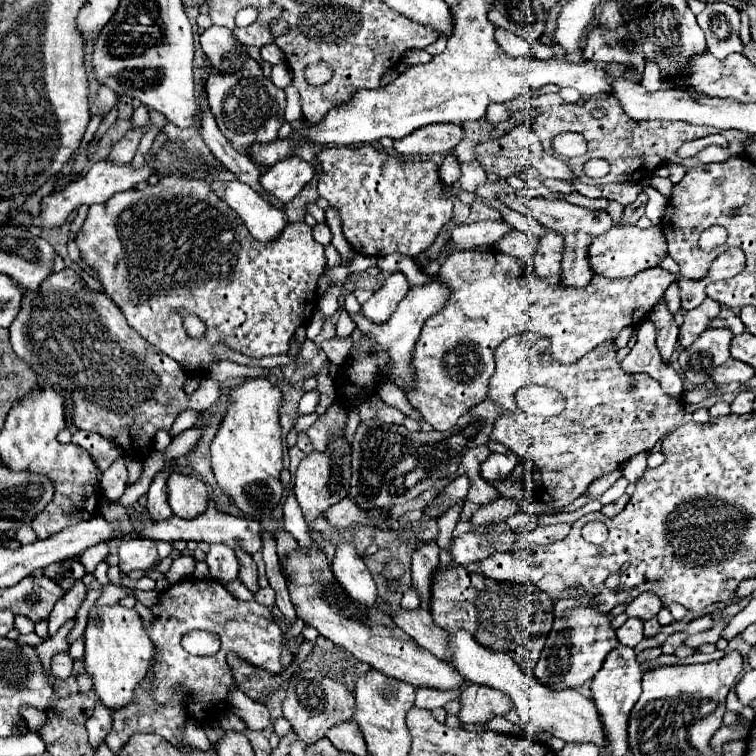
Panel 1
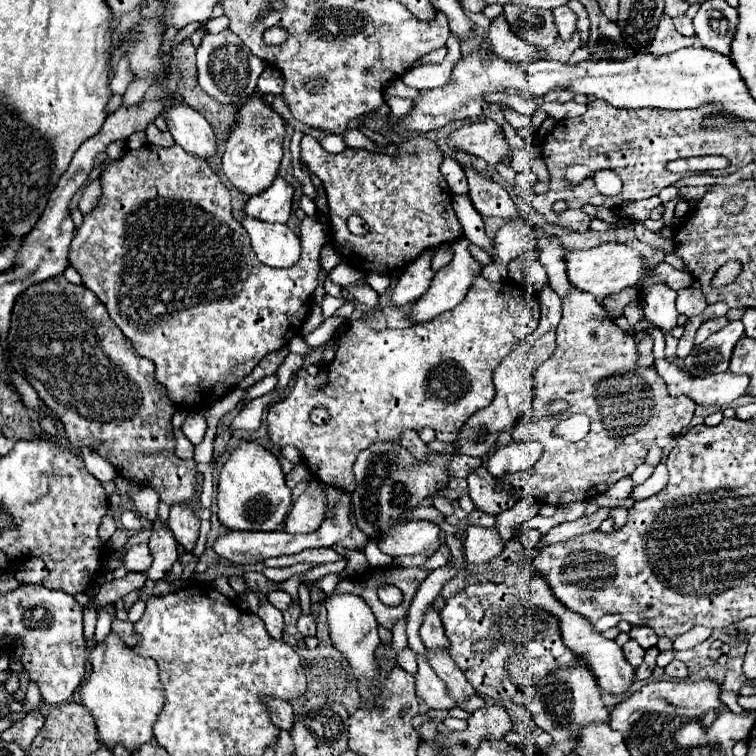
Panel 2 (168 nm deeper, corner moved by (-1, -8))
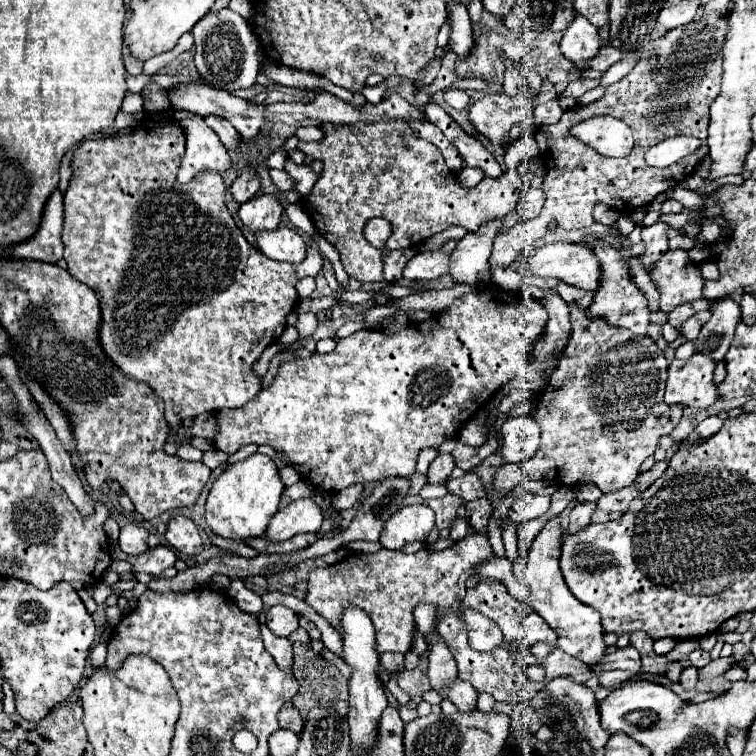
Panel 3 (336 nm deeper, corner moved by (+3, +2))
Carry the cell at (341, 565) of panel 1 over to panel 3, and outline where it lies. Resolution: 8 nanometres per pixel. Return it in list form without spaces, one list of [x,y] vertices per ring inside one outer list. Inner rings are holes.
[[[356,605],[344,607],[344,613],[340,617],[340,635],[342,635],[342,659],[346,665],[352,669],[352,675],[348,679],[350,683],[350,713],[348,713],[348,725],[350,725],[350,739],[352,739],[352,751],[356,747],[372,745],[376,739],[376,727],[382,709],[388,707],[382,683],[378,679],[378,669],[380,669],[380,655],[376,651],[376,633],[370,617],[364,613],[364,609]]]

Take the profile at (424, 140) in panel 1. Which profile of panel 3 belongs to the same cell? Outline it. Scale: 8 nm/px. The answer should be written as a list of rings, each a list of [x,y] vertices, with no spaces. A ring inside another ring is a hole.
[[[524,91],[518,97],[506,97],[504,93],[488,93],[468,109],[468,119],[474,129],[484,135],[496,147],[512,143],[508,131],[514,123],[522,123],[526,131],[534,127],[534,103],[536,93]]]

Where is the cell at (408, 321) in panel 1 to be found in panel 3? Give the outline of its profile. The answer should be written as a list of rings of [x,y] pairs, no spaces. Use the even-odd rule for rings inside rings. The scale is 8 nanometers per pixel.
[[[502,221],[482,225],[478,231],[468,233],[458,241],[456,249],[450,253],[450,277],[454,283],[476,285],[488,279],[488,259],[492,253],[492,241],[498,235]]]

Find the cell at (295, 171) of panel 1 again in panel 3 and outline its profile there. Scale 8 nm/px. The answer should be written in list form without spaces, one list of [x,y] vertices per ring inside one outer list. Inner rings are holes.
[[[262,193],[252,197],[252,201],[246,201],[244,205],[240,205],[238,215],[252,233],[262,229],[276,229],[280,223],[282,205],[274,195]]]

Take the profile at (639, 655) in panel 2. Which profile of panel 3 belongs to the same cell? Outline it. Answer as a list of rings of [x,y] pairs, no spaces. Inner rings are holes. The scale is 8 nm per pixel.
[[[632,645],[616,649],[614,653],[606,655],[604,661],[596,663],[596,667],[592,667],[596,673],[600,671],[608,671],[608,669],[626,669],[632,673],[640,671],[640,653],[636,653],[636,649]]]

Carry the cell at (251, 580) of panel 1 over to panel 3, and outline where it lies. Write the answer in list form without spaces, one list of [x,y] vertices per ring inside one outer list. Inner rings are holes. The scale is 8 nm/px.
[[[264,607],[264,609],[260,611],[260,615],[258,615],[264,645],[266,645],[266,649],[270,651],[270,655],[276,659],[276,663],[278,663],[282,669],[290,669],[290,667],[292,667],[292,641],[274,635],[274,633],[268,629],[268,625],[266,625],[266,615],[268,615],[268,607]]]

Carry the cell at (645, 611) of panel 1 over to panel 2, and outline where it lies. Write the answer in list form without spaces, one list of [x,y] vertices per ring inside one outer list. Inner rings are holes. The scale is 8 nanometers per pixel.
[[[632,627],[630,639],[638,641],[638,645],[640,645],[642,649],[656,647],[656,643],[658,643],[658,635],[656,635],[650,627]]]

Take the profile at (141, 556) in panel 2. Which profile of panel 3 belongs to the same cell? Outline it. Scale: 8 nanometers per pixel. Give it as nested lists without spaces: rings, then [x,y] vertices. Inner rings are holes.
[[[128,523],[120,529],[120,537],[118,537],[118,545],[124,553],[128,555],[140,555],[148,549],[148,529]]]

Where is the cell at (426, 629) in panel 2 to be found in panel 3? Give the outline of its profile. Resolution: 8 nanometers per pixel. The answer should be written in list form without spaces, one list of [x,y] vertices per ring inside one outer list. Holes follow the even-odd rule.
[[[440,633],[426,635],[430,653],[428,653],[428,677],[432,689],[440,691],[444,683],[452,681],[456,677],[456,661],[446,645],[446,641],[440,637]]]

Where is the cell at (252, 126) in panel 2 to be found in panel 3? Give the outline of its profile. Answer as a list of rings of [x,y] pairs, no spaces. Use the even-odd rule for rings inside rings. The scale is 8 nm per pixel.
[[[244,165],[244,167],[238,171],[238,177],[234,179],[230,191],[232,191],[232,197],[234,197],[238,203],[244,203],[244,201],[252,199],[252,197],[260,191],[260,177],[258,177],[258,173],[254,171],[254,167]]]

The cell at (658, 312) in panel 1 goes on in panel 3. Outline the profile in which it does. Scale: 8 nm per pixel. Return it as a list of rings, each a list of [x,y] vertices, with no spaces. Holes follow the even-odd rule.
[[[658,221],[650,227],[642,229],[642,245],[644,253],[638,255],[638,261],[646,269],[646,273],[652,273],[652,265],[668,251],[668,237],[666,237],[666,223]]]

